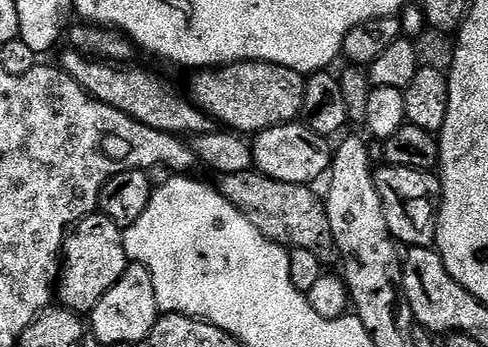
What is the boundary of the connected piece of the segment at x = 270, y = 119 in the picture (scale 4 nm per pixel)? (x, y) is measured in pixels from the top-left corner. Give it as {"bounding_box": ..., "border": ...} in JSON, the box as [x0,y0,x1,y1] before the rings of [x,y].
{"bounding_box":[188,60,306,134],"border":[[[244,60],[241,64],[226,64],[208,70],[201,70],[194,76],[197,77],[190,82],[190,93],[188,92],[193,104],[209,115],[210,120],[238,134],[256,134],[267,130],[271,126],[294,123],[301,116],[306,77],[282,64]]]}

